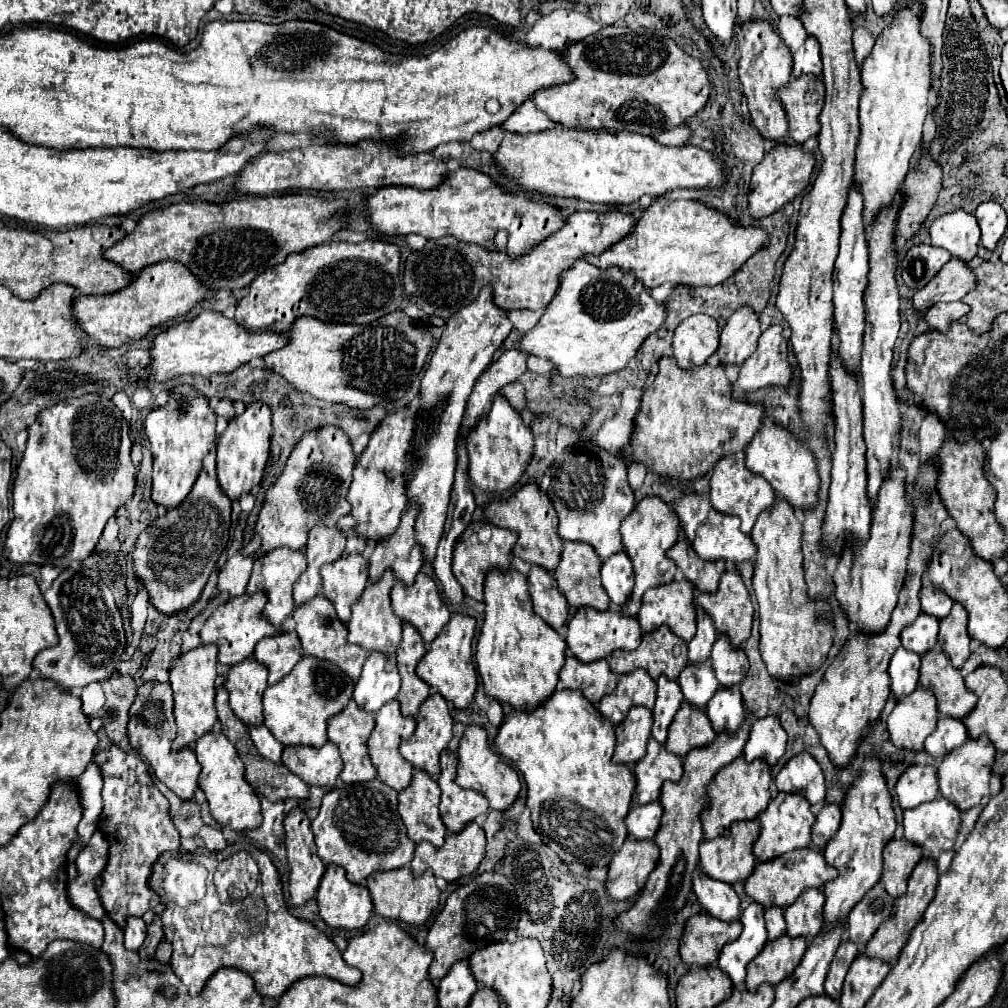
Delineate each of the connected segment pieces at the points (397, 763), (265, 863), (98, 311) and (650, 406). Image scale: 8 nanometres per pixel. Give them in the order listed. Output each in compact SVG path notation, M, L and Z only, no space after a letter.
M393 700L393 704L385 704L385 708L381 708L381 712L377 712L375 716L375 728L373 728L373 734L369 736L367 740L367 746L369 746L369 756L371 756L371 762L377 766L377 776L381 782L389 784L391 788L395 788L397 792L401 792L403 788L407 788L409 780L413 778L413 764L409 764L401 754L399 754L399 744L413 736L415 732L415 720L413 718L405 718L399 710L399 702Z
M247 846L247 850L259 864L261 890L265 900L261 899L262 897L252 899L247 896L245 900L239 902L221 902L221 910L235 920L235 936L225 946L211 946L211 944L189 946L189 952L193 952L193 956L185 956L185 952L181 952L181 940L173 944L175 952L171 958L171 968L175 976L183 982L187 992L191 996L197 996L203 990L209 976L221 966L239 968L247 972L255 980L257 992L267 998L279 998L293 982L305 976L327 976L341 984L355 986L361 980L361 972L345 964L337 946L325 934L321 934L311 922L289 914L281 890L281 880L271 858L265 852L257 850L255 846Z
M165 260L137 272L129 286L103 296L77 296L73 316L77 326L93 338L101 348L119 348L143 338L153 326L161 326L169 318L189 312L207 294L191 272L173 260Z
M663 356L653 386L643 392L633 436L623 456L645 464L659 476L695 480L707 474L721 456L745 450L761 426L763 413L761 404L733 402L731 382L723 366L703 364L695 370L683 370L673 358Z

